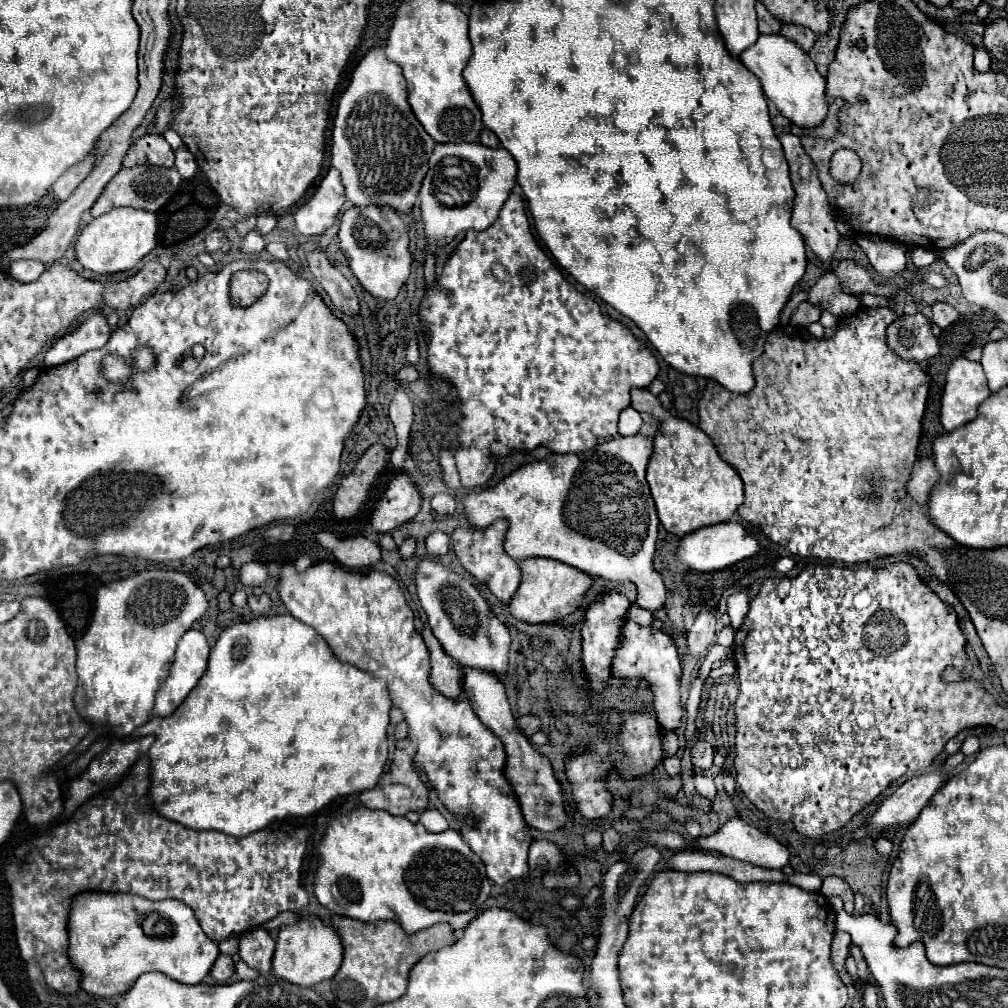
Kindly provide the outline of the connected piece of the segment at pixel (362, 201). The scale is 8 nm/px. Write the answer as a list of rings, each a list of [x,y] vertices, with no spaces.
[[[372,48],[338,102],[332,128],[332,166],[340,170],[346,196],[358,208],[376,204],[388,206],[396,214],[408,214],[416,202],[436,142],[416,120],[406,96],[400,66],[386,60],[384,48]]]

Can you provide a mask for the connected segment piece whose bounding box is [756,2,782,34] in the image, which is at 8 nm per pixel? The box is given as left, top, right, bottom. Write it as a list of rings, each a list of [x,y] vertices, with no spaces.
[[[762,2],[756,4],[756,12],[758,12],[758,24],[760,24],[762,34],[778,34],[780,32],[782,22],[778,18],[772,18],[772,14],[768,14],[768,10],[764,8]]]

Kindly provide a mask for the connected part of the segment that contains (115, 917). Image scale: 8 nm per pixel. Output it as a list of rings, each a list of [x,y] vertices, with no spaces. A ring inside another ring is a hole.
[[[94,890],[76,894],[68,912],[68,942],[68,958],[80,972],[80,986],[96,998],[122,996],[144,972],[162,972],[182,984],[200,984],[218,958],[218,944],[204,934],[188,904],[180,900],[152,902],[136,894],[110,894]]]

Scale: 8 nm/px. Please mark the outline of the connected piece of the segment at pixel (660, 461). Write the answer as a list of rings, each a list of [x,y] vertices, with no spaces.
[[[668,416],[654,436],[654,452],[648,462],[646,480],[656,502],[660,524],[666,532],[682,538],[698,528],[728,522],[742,504],[742,480],[732,466],[722,462],[712,440],[694,424]]]

